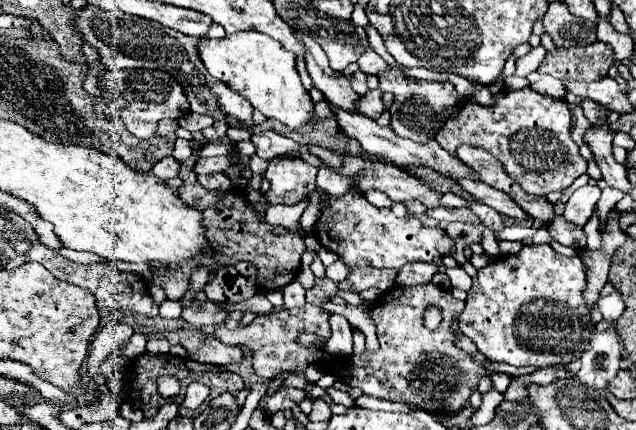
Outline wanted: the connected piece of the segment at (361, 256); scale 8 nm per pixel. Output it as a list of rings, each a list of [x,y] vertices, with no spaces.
[[[352,190],[342,198],[330,196],[328,208],[320,212],[316,222],[316,232],[322,232],[322,228],[326,228],[326,240],[320,240],[320,244],[326,250],[336,252],[348,268],[374,266],[398,270],[408,262],[440,262],[456,244],[440,226],[428,228],[416,218],[398,218],[392,210],[370,204],[358,190]]]

